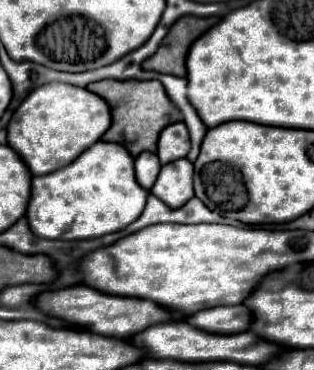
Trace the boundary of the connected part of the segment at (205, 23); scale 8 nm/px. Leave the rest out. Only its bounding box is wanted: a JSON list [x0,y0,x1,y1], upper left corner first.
[145,16,215,76]

